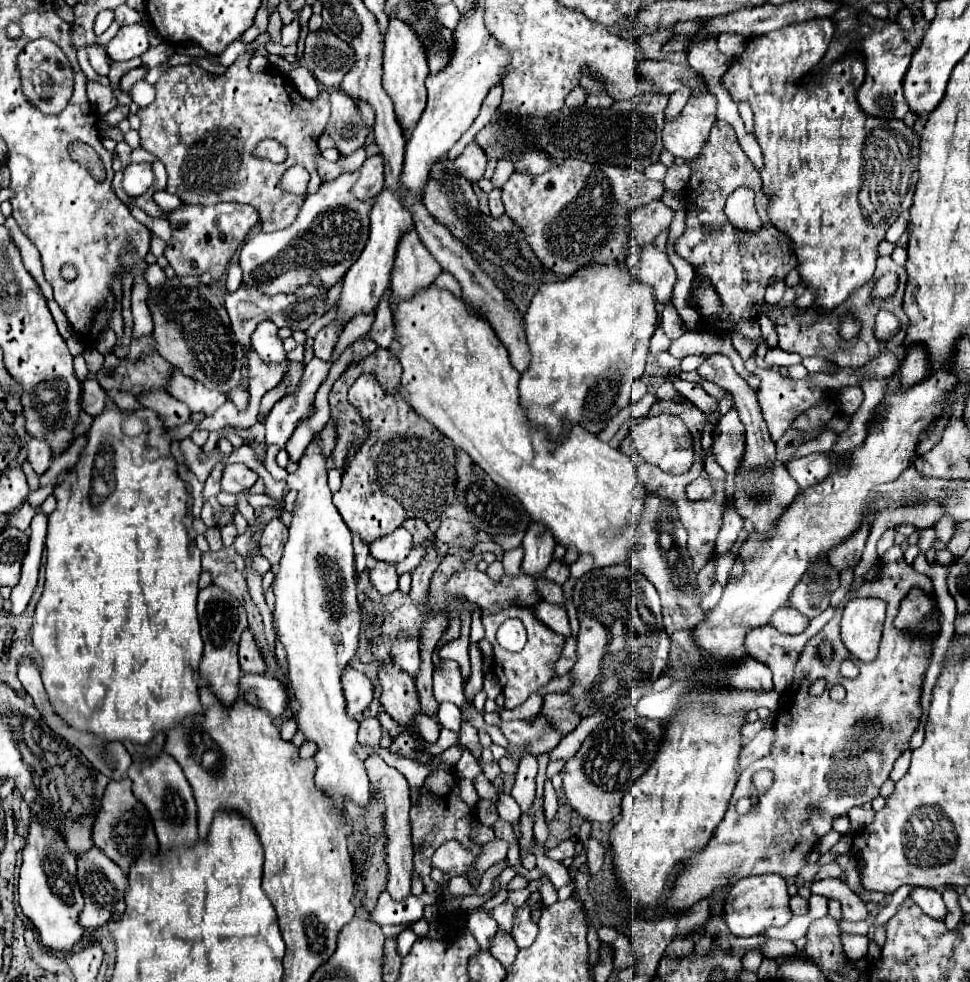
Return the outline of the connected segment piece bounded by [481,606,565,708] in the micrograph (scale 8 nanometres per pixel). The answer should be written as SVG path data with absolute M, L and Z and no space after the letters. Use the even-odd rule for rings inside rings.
M513 606L513 610L503 610L501 614L493 614L493 616L483 614L481 622L483 622L483 628L485 628L485 640L489 640L491 646L493 646L493 672L499 678L499 682L503 684L505 708L517 708L529 698L529 694L533 694L539 686L547 684L547 680L553 678L553 666L555 666L555 662L557 662L557 658L563 650L565 640L563 640L563 636L559 636L559 634L551 632L547 626L543 626L533 616L531 608ZM507 618L519 618L523 622L523 626L527 628L527 644L521 652L507 652L495 640L495 632L497 632L499 624ZM501 674L503 674L503 678L501 678Z

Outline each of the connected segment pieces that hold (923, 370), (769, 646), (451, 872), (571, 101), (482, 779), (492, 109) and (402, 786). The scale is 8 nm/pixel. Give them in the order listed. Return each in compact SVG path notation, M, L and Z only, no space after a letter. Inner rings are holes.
M913 346L901 366L901 388L905 390L905 388L921 382L927 374L929 374L927 354L921 346Z
M827 608L823 614L819 614L817 618L811 620L809 628L807 628L803 634L797 634L797 636L781 634L781 632L777 632L773 626L763 626L761 630L751 630L751 632L749 632L749 638L745 640L745 646L747 646L747 650L751 652L753 658L765 662L765 664L771 668L771 672L773 672L773 684L775 684L775 690L777 690L779 694L783 694L783 692L787 692L787 690L791 688L793 670L795 670L797 658L801 656L801 650L803 650L803 646L807 644L807 640L809 640L815 632L819 632L819 630L833 618L833 614L835 614L835 610L833 610L833 608Z
M457 840L445 842L433 854L433 866L447 874L447 880L457 874L467 874L467 868L475 862L475 854L469 854Z
M580 86L572 90L565 99L565 106L568 108L578 108L585 104L587 95Z
M483 773L479 774L474 780L475 788L481 799L486 799L492 803L496 803L498 800L497 790L493 787L491 781L489 781Z
M501 85L491 88L480 109L478 117L475 119L471 127L463 134L461 139L449 150L448 158L454 161L464 150L467 144L474 141L477 132L491 122L492 116L498 110L503 95Z
M369 754L365 760L365 768L367 774L371 778L371 786L373 790L373 798L385 806L385 834L387 834L387 892L391 894L393 900L401 902L407 896L411 896L411 872L413 872L413 842L409 838L409 784L405 780L405 776L401 772L397 772L395 768L387 766L379 754Z

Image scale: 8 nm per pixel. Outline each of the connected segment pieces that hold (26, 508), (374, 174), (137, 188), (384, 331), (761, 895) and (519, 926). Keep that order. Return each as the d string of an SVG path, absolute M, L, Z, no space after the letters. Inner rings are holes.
M25 502L19 510L7 514L7 524L5 524L3 530L7 530L9 526L15 526L15 528L19 528L19 530L27 530L29 524L31 524L31 518L33 518L35 514L41 514L41 512L43 512L41 506L35 506L35 508L33 508L29 502Z
M381 154L369 156L363 166L359 168L359 180L355 182L351 194L357 200L369 200L377 190L381 190L383 184L383 170L381 170Z
M143 162L143 164L129 164L123 170L123 182L121 188L127 192L127 196L139 196L143 194L153 182L153 170L151 164Z
M387 286L383 296L381 296L379 308L377 308L377 318L373 322L373 330L367 334L381 348L387 348L391 338L393 338L393 314L389 314L389 292L391 292L391 288Z
M777 874L743 878L741 882L737 882L737 886L731 886L729 890L729 896L723 906L725 922L735 936L753 936L771 926L785 926L793 916L789 908L789 898L791 896L787 892L787 884Z
M533 894L529 900L527 900L527 906L521 906L515 910L513 914L513 928L511 928L511 934L517 942L519 948L525 948L525 946L531 946L535 936L537 936L537 924L531 920L531 904L535 904L539 900L539 894Z

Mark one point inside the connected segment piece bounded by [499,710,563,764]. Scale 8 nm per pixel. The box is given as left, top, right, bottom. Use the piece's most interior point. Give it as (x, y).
(539, 736)

